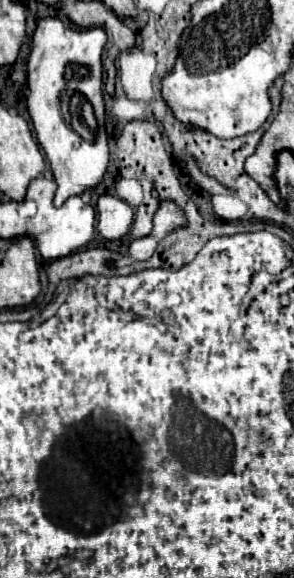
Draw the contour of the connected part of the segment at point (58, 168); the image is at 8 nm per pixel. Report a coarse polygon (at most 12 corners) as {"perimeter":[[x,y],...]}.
{"perimeter":[[36,21],[28,113],[54,205],[108,167],[104,29]]}

